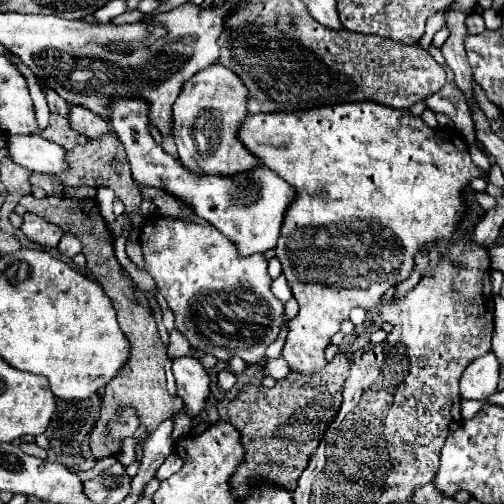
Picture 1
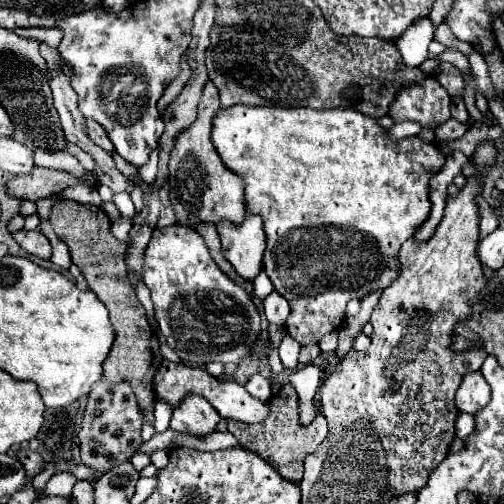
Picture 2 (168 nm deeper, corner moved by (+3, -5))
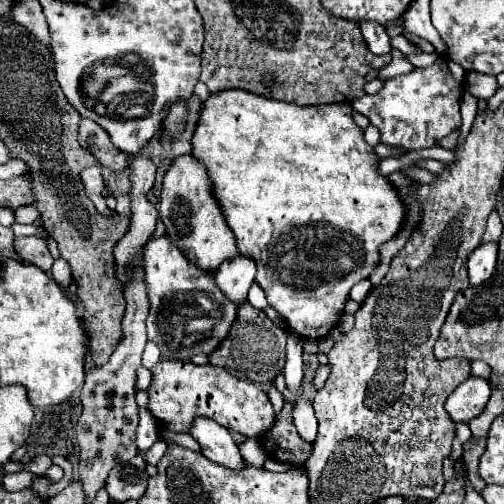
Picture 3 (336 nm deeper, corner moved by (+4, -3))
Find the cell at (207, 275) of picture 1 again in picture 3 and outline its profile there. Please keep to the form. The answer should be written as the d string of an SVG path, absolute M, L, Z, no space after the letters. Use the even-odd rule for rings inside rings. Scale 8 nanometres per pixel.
M168 235L152 237L146 243L144 271L150 299L150 315L146 319L148 339L158 343L162 359L190 361L198 353L210 355L216 351L238 317L238 305L218 289L214 273L188 261Z

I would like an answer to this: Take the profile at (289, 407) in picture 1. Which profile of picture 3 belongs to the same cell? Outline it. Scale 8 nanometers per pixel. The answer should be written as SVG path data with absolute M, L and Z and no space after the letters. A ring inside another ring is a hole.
M286 401L282 411L276 413L274 425L264 431L258 441L272 461L280 461L290 467L304 467L312 453L312 443L304 441L292 423L290 401Z

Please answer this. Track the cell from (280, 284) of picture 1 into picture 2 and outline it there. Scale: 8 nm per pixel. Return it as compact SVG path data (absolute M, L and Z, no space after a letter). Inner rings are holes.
M273 291L263 301L263 313L265 313L269 323L275 323L275 325L283 327L285 321L287 321L287 315L289 315L289 303L277 291Z

